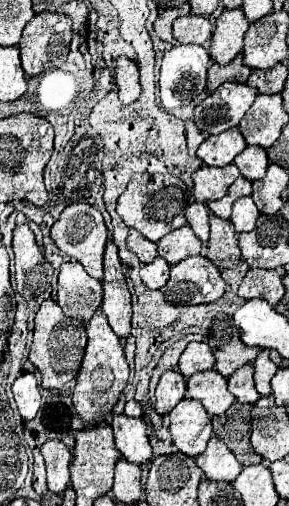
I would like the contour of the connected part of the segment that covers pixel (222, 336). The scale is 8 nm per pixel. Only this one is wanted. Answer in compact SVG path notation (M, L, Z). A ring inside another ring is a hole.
M222 315L210 325L208 345L216 355L214 369L226 377L230 377L244 363L254 361L254 355L260 351L258 347L246 347L238 339L238 327L234 327L230 315Z

